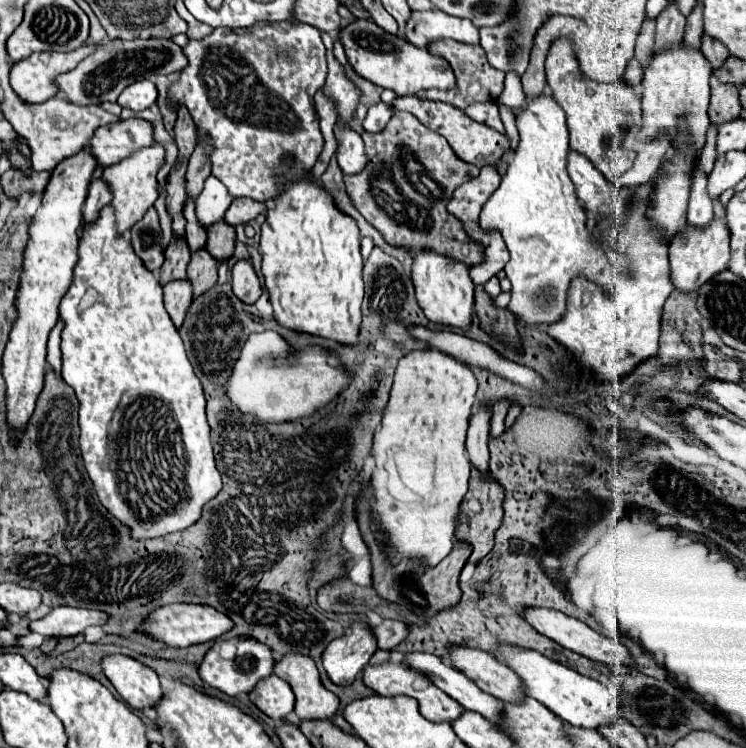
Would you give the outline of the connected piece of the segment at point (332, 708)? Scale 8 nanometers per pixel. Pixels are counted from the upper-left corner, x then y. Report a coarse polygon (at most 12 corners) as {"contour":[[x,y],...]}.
{"contour":[[300,653],[278,659],[274,675],[296,695],[300,721],[332,719],[340,699],[314,661]]}

